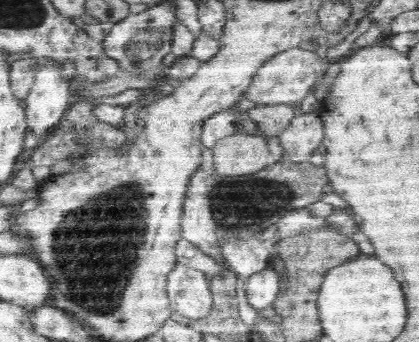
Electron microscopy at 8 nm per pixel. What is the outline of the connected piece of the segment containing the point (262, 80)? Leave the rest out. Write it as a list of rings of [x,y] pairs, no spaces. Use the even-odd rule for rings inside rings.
[[[300,48],[283,51],[266,60],[259,67],[243,98],[251,100],[256,105],[293,105],[313,92],[324,76],[325,68],[325,60],[316,52],[307,52]]]

